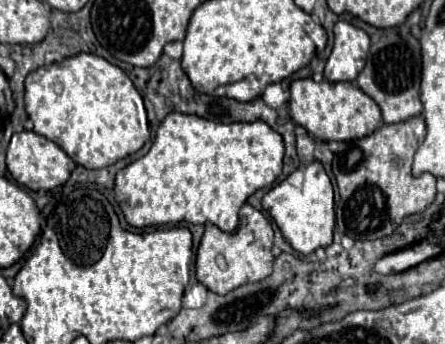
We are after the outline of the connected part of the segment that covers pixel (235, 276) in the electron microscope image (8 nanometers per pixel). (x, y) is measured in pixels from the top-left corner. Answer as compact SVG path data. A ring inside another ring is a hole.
M244 204L240 208L238 230L234 230L230 234L208 224L206 232L200 240L198 252L196 252L198 282L216 294L228 294L230 290L234 290L242 284L264 280L268 274L272 274L272 262L274 262L272 236L274 236L274 232L272 232L270 222L250 204Z

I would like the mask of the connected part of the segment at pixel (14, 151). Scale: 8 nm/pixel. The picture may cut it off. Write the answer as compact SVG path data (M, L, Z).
M18 132L12 136L6 152L6 168L12 178L30 190L54 190L70 178L70 158L52 140L36 132Z

